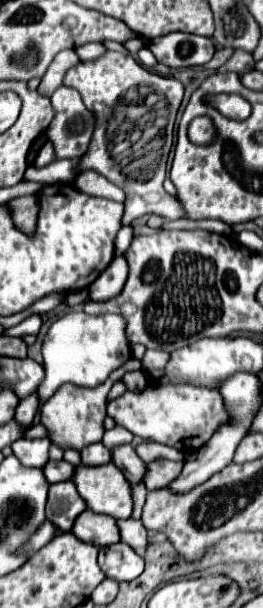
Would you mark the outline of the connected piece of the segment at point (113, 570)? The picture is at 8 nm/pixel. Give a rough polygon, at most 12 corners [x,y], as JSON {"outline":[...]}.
{"outline":[[124,542],[102,546],[98,564],[116,582],[130,582],[144,560]]}

